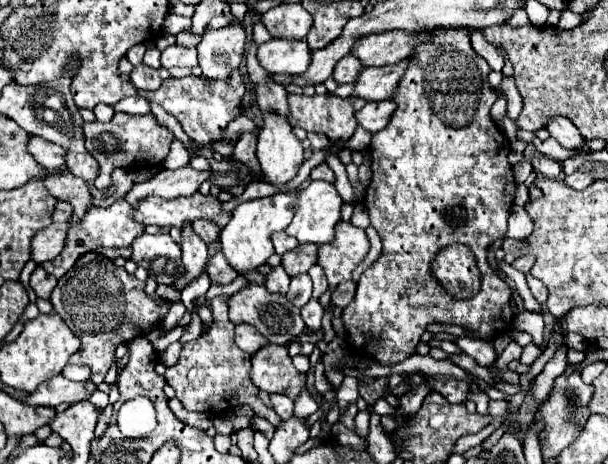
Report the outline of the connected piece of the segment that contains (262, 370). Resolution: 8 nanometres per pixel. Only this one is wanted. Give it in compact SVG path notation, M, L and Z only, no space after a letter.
M266 344L266 348L252 354L250 362L250 380L254 386L268 394L284 394L292 400L300 396L306 376L292 366L286 346Z

